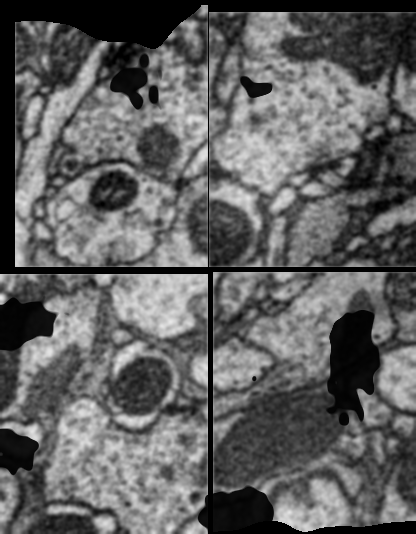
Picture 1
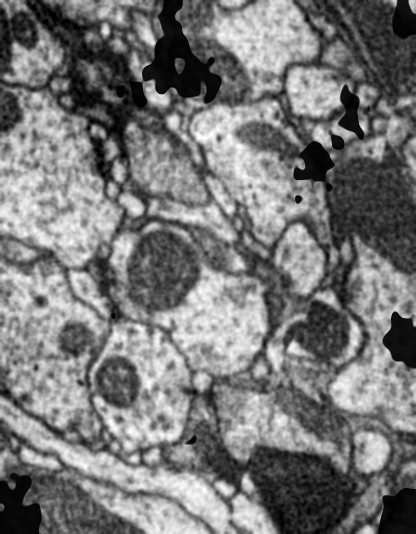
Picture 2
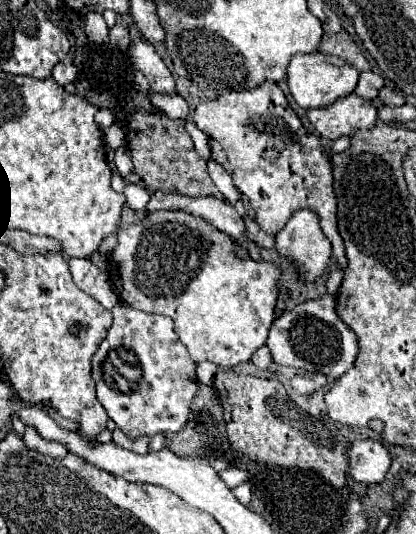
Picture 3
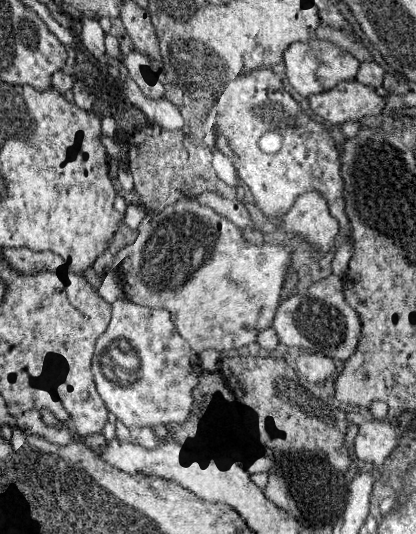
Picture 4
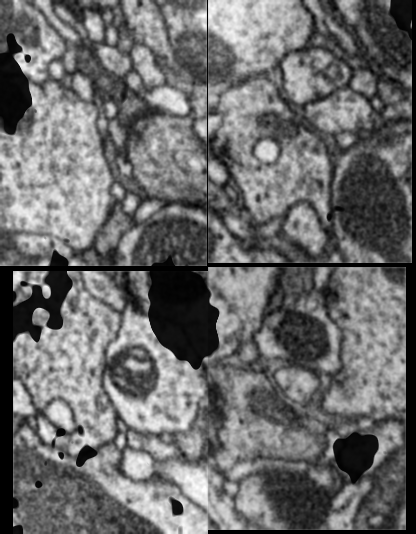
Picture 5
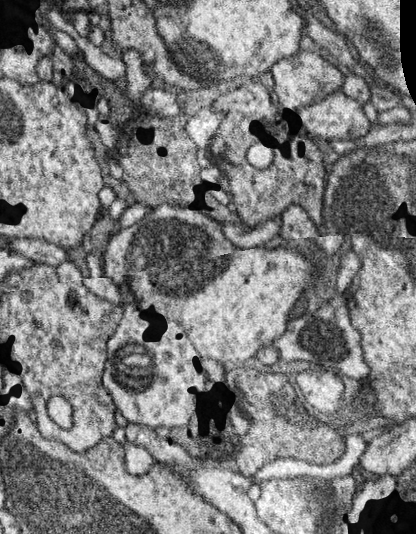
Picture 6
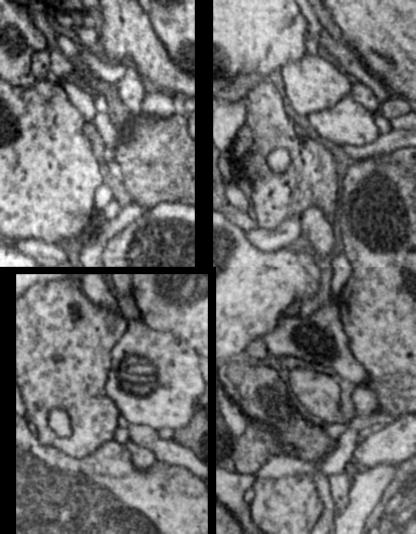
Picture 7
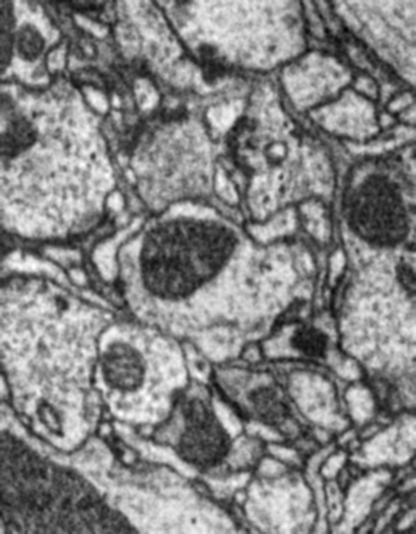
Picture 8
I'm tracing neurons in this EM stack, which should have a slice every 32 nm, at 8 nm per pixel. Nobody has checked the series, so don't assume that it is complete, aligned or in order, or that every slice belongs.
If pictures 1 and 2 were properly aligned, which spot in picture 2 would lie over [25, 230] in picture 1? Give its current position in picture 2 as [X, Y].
[152, 473]

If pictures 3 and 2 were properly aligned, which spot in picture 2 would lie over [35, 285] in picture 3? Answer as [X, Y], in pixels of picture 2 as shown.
[31, 296]

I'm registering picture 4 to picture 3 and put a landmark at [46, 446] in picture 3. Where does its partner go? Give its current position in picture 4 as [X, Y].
[47, 436]

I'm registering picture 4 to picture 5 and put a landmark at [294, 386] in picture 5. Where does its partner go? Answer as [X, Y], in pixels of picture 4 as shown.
[313, 373]

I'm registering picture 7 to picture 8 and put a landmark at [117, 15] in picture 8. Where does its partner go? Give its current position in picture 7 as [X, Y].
[102, 18]

